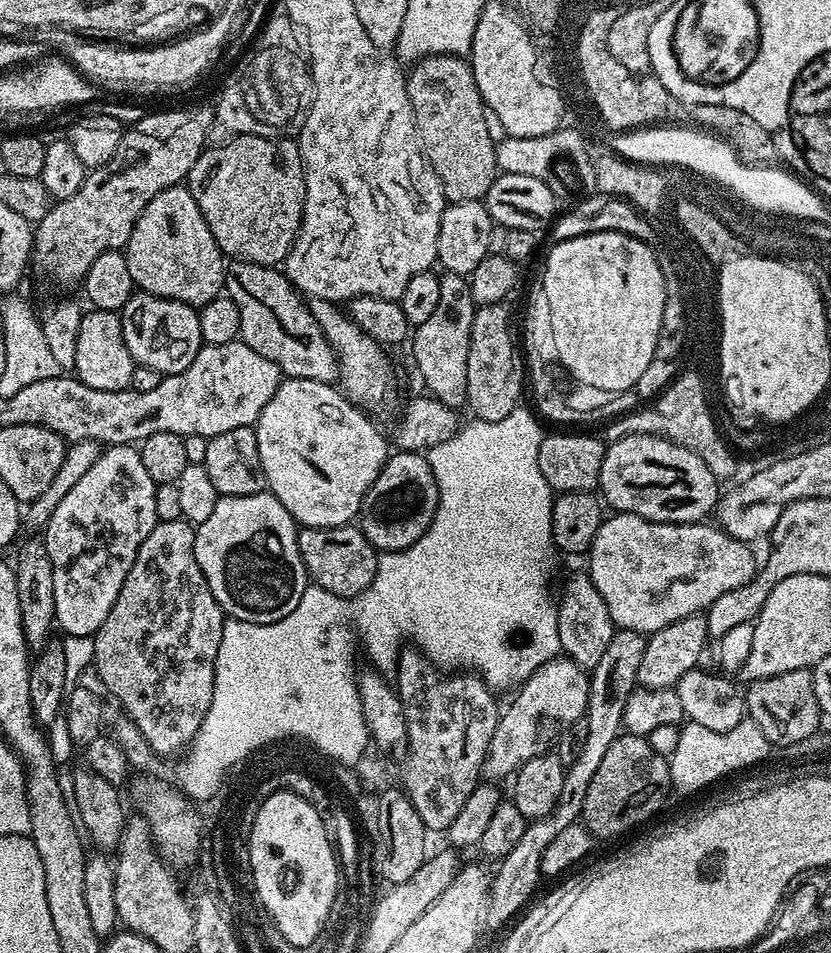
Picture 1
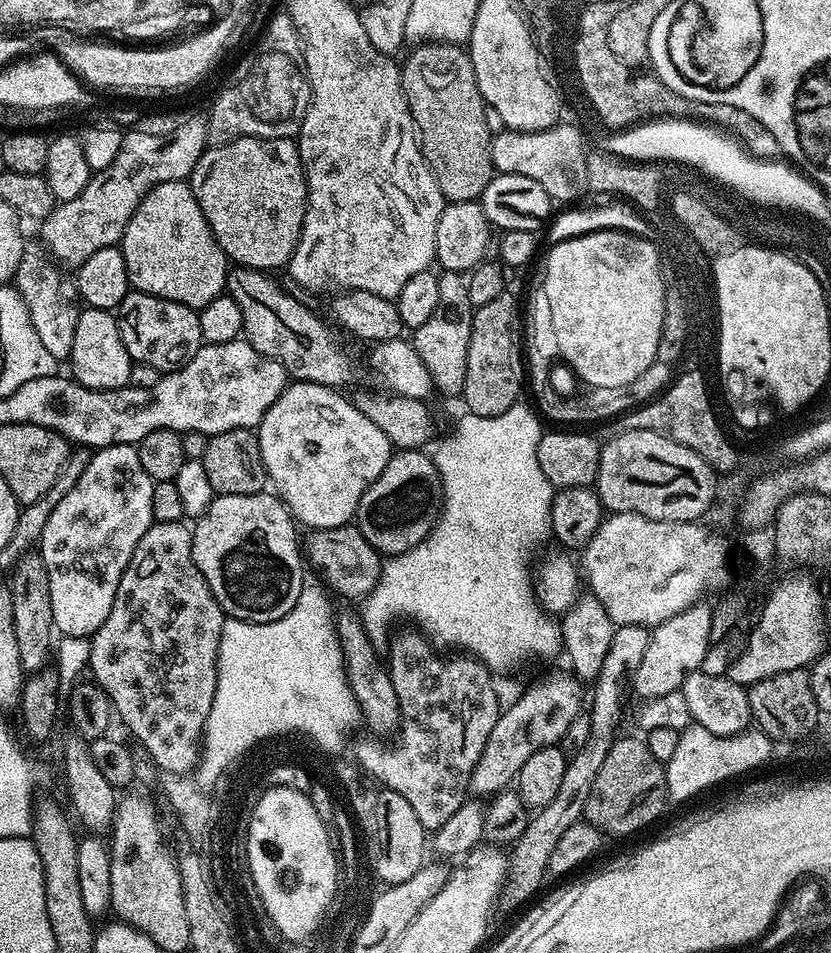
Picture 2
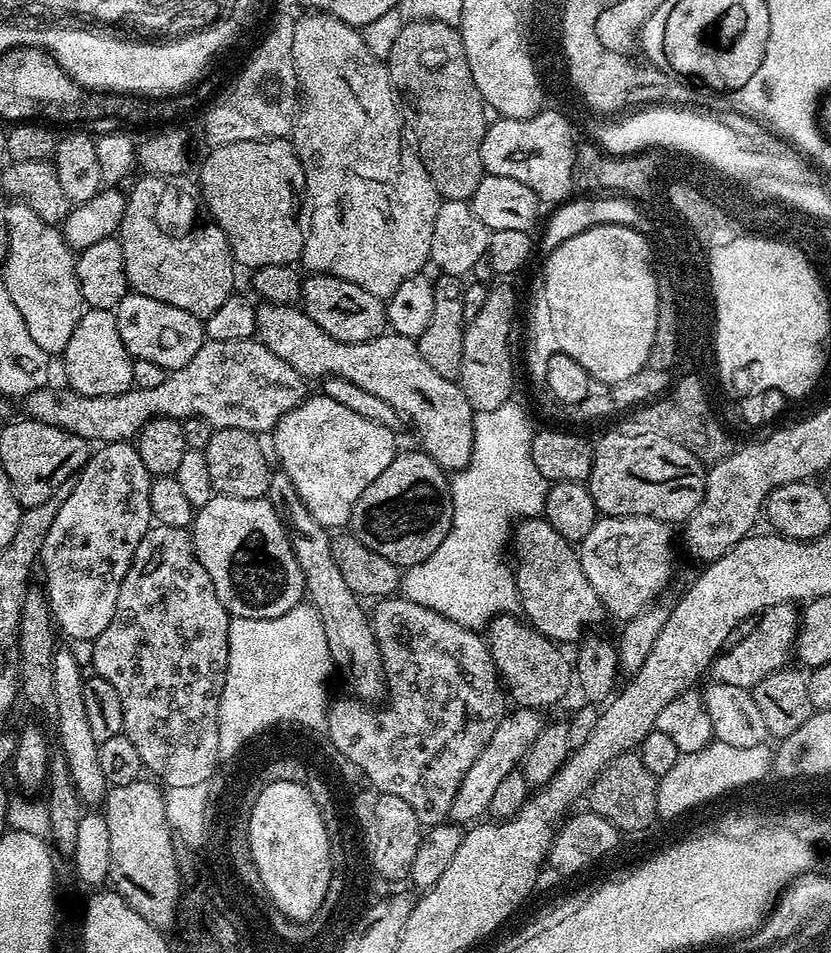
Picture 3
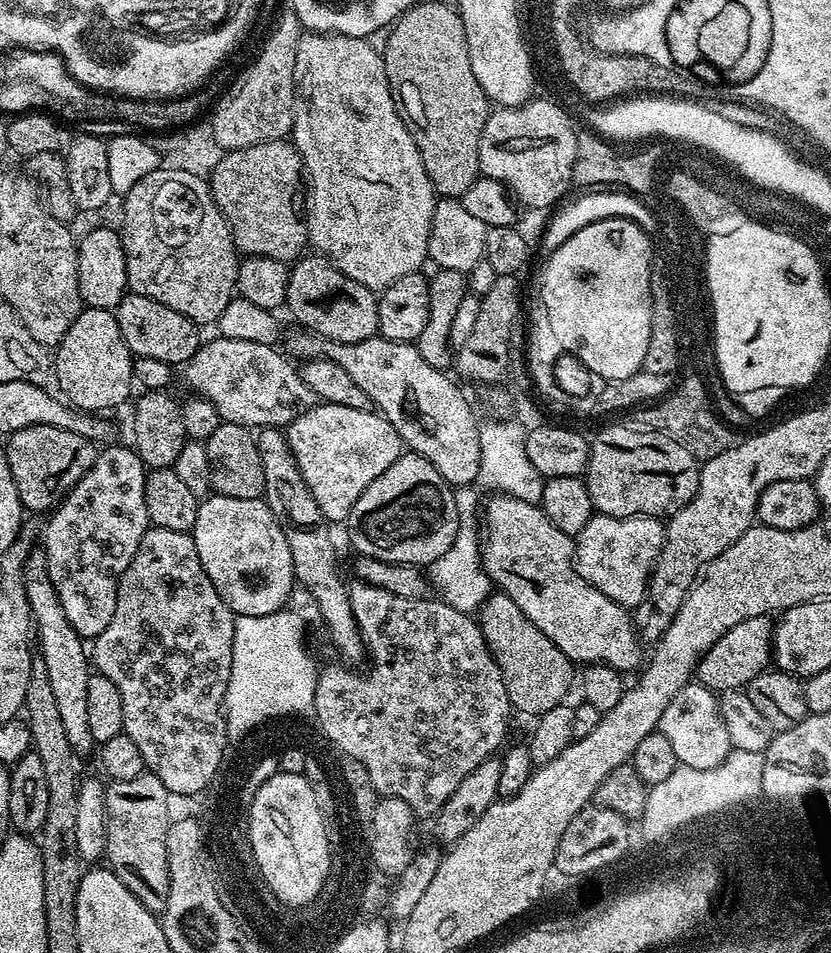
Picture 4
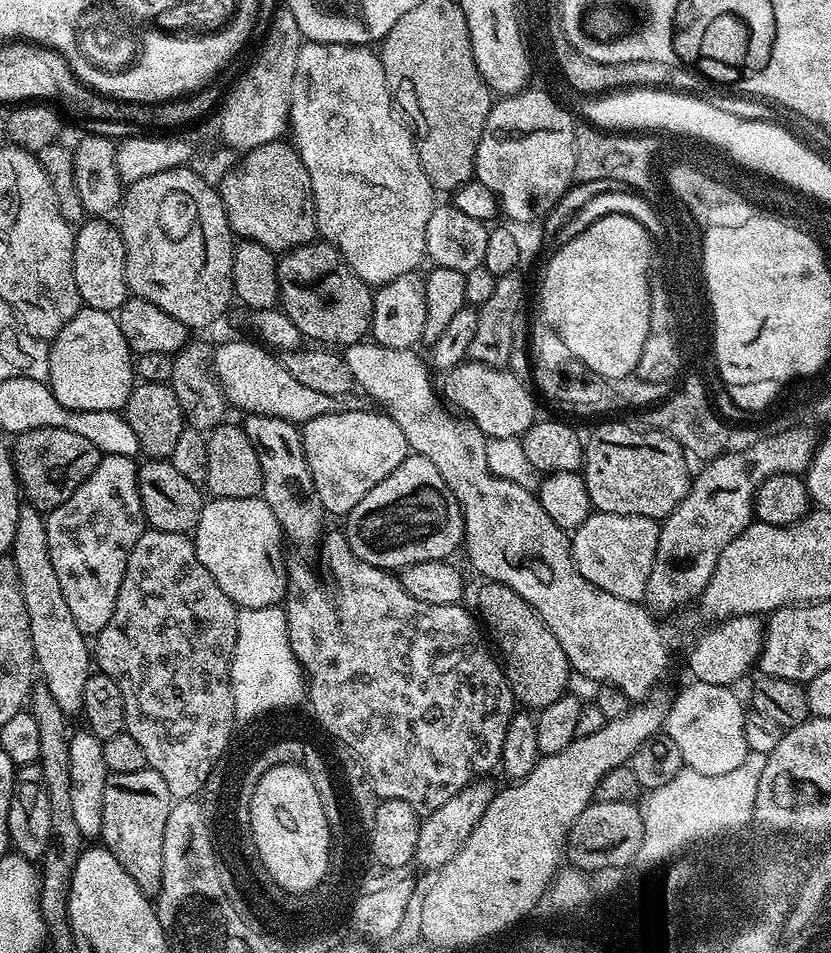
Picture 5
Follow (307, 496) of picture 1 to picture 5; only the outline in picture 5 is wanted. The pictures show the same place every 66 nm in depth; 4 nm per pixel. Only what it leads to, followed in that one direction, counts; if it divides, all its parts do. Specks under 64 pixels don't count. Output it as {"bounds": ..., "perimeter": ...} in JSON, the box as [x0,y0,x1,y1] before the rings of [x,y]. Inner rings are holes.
{"bounds":[300,410,410,518],"perimeter":[[[380,410],[322,414],[302,426],[300,437],[304,443],[304,453],[316,497],[320,499],[325,513],[332,515],[333,512],[339,518],[347,517],[348,512],[354,510],[354,506],[358,506],[358,502],[362,502],[362,498],[366,498],[366,494],[370,494],[370,490],[374,490],[374,486],[378,486],[382,478],[398,470],[398,466],[410,454],[406,434],[402,434],[402,426],[398,426],[398,422],[394,422]]]}

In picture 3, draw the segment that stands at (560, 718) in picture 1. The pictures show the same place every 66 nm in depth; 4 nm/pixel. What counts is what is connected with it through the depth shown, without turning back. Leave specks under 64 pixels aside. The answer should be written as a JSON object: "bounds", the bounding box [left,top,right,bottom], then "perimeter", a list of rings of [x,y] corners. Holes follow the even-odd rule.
{"bounds":[450,707,545,826],"perimeter":[[[517,707],[513,711],[509,711],[498,722],[498,730],[494,730],[494,738],[490,738],[490,742],[486,742],[486,750],[482,750],[482,754],[474,758],[474,766],[466,770],[466,778],[462,778],[462,786],[458,786],[458,794],[454,794],[454,806],[450,816],[461,826],[479,821],[488,812],[494,790],[501,784],[502,778],[518,768],[530,750],[534,738],[538,738],[538,734],[544,729],[545,717],[540,717],[543,715],[537,709]]]}

